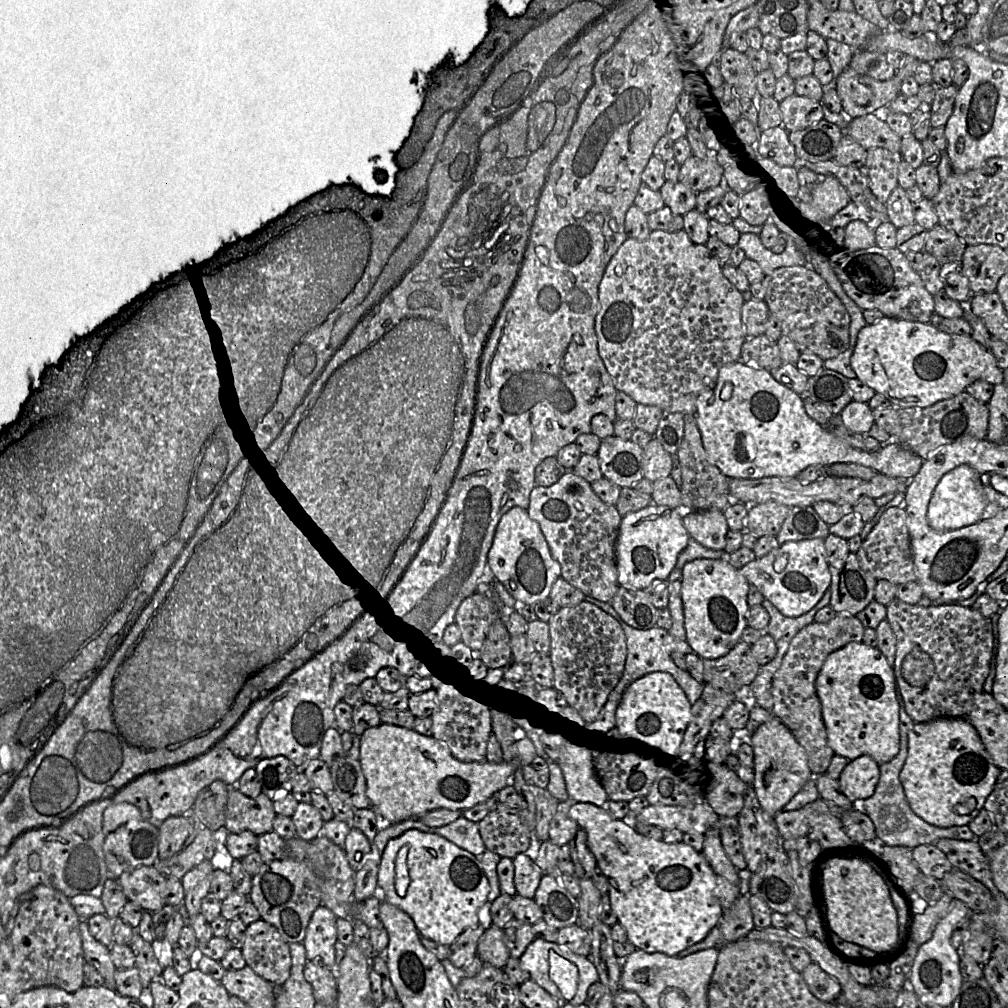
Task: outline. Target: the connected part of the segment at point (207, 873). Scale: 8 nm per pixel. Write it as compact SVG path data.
M205 860L181 878L185 899L182 907L179 908L182 908L187 919L201 913L202 900L210 891L213 872L212 862Z

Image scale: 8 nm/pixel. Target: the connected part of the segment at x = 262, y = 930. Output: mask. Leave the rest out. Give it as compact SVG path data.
M263 919L247 925L241 951L246 966L273 985L281 986L289 977L289 944Z

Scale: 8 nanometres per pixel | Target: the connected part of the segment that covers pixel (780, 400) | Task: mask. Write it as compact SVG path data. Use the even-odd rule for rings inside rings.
M741 360L724 365L715 384L701 393L696 401L696 423L710 460L730 478L797 477L811 465L825 467L835 463L857 463L897 479L912 479L919 472L923 459L899 442L868 452L850 446L814 421L804 407L803 396L782 385L769 370L754 367Z

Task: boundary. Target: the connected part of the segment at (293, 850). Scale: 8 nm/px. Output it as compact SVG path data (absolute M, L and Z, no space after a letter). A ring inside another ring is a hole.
M272 830L258 836L257 851L264 862L293 859L307 864L317 879L322 904L328 907L337 918L353 922L356 871L351 868L344 849L322 835L312 840L304 840L296 835L290 839L283 839Z

